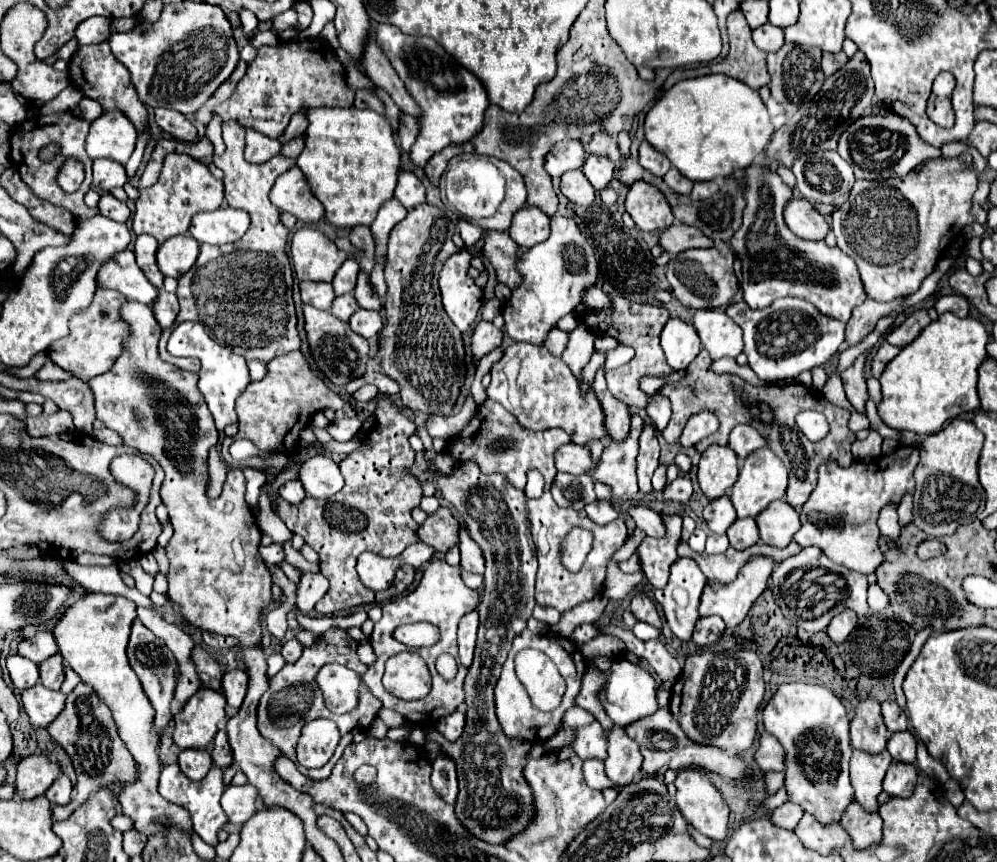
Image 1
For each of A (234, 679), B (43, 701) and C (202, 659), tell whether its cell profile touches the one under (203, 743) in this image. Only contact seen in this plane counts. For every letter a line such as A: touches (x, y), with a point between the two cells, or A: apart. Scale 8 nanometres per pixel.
A: touches (224, 696)
B: apart
C: touches (211, 688)

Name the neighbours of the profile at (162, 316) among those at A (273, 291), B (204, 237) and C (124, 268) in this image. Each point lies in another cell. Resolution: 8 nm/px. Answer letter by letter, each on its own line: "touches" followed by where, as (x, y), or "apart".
A: touches (179, 308)
B: apart
C: touches (156, 298)

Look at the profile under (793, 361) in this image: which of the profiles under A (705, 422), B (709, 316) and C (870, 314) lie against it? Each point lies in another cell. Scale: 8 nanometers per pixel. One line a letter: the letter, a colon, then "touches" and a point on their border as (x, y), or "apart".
A: apart
B: touches (736, 325)
C: touches (844, 331)

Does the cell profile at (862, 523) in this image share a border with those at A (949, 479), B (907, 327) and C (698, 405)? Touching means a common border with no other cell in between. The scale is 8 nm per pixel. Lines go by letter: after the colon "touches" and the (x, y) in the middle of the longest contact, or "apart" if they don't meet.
A: touches (915, 469)
B: apart
C: touches (816, 482)

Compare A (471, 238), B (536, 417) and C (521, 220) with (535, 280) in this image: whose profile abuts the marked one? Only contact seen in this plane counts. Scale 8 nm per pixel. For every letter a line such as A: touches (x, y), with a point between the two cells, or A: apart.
A: apart
B: touches (529, 343)
C: touches (547, 237)

